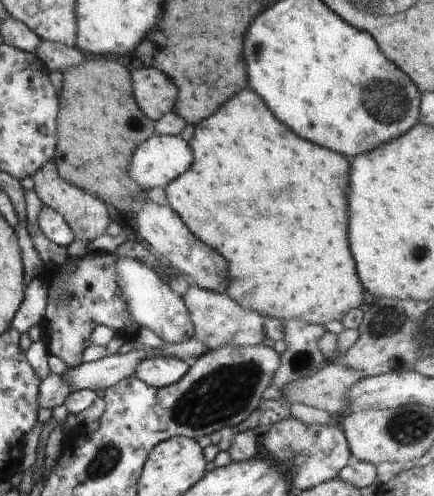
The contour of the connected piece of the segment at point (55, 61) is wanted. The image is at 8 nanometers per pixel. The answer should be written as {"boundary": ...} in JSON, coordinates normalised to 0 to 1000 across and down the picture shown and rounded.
{"boundary":[[[97,79],[92,93],[83,97],[83,111],[113,143],[147,145],[152,137],[184,133],[205,115],[194,113],[175,95],[159,95],[124,83]]]}

